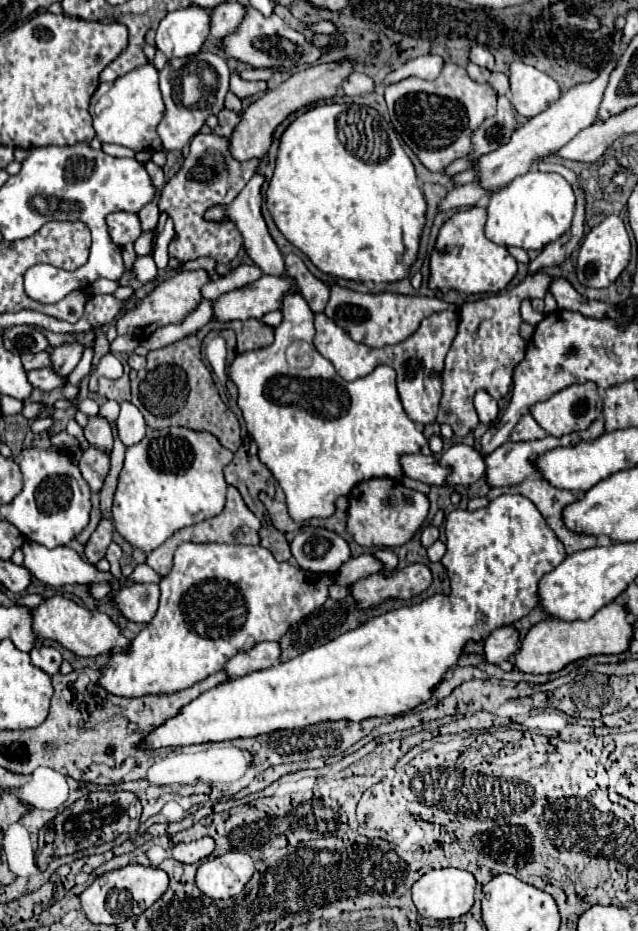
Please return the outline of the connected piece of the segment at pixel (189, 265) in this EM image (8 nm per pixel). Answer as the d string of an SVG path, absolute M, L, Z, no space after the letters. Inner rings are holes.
M200 257L200 259L194 259L194 261L180 263L180 269L186 269L186 271L190 271L190 269L204 269L204 271L208 271L208 273L210 273L210 277L212 277L212 279L216 279L214 265L216 265L216 261L212 261L210 257Z

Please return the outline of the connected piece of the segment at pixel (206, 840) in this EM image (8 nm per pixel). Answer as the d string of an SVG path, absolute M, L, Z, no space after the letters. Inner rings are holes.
M202 837L192 843L178 843L172 849L172 857L180 863L198 863L214 851L214 839L212 837Z

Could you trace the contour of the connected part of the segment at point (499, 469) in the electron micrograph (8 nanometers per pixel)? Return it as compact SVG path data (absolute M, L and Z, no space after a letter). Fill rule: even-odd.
M548 435L536 441L506 441L486 457L486 477L492 487L518 485L530 473L536 473L536 457L556 449L556 437Z

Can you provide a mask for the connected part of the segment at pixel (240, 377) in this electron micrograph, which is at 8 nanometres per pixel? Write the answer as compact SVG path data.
M288 293L284 297L282 313L284 319L276 327L274 343L270 347L238 355L226 377L230 377L238 387L238 407L244 413L246 429L258 445L260 461L272 471L274 479L284 489L290 517L294 521L308 521L312 517L330 517L336 511L336 499L348 495L360 481L372 477L390 477L400 481L404 477L400 457L418 453L428 443L428 439L404 413L396 391L396 373L392 367L378 365L362 379L344 381L334 371L334 365L316 353L314 363L308 369L292 369L286 363L284 351L296 339L312 343L314 313L300 293Z

